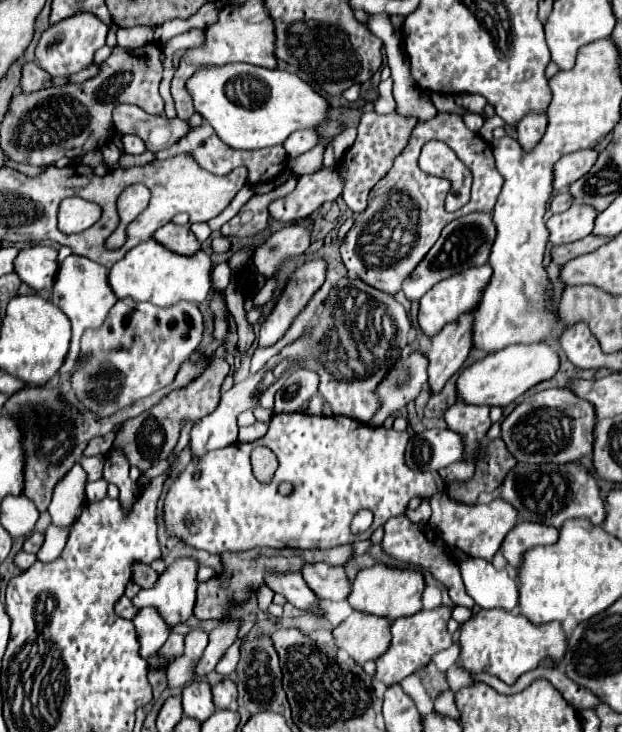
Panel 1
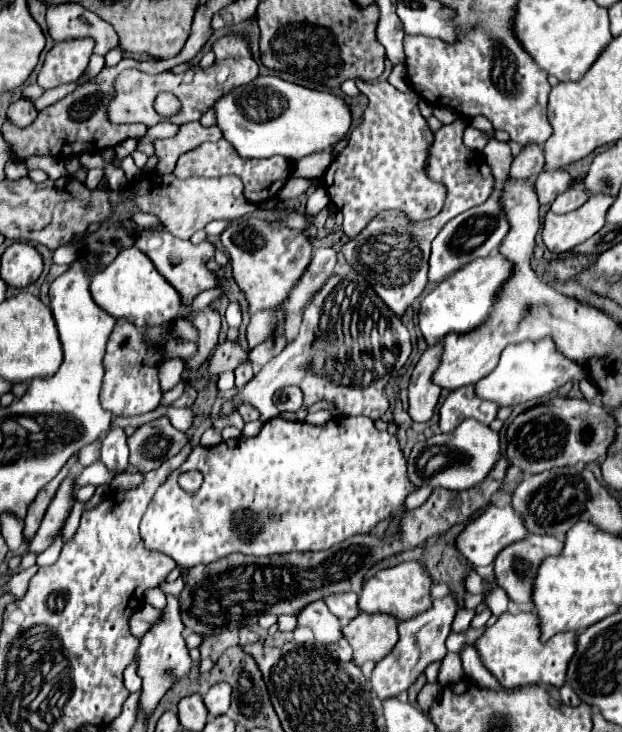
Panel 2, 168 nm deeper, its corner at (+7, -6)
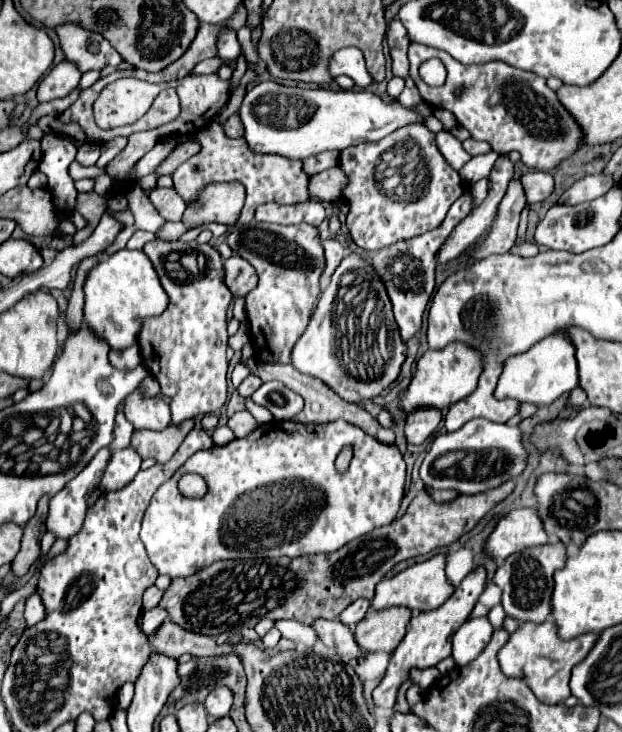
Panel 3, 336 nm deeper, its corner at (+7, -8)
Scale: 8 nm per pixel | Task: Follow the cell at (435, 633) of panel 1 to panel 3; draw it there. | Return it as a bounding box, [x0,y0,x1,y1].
[372,568,486,708]

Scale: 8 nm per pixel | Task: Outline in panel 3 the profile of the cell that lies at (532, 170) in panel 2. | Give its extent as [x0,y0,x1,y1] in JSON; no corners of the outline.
[474,178,526,258]

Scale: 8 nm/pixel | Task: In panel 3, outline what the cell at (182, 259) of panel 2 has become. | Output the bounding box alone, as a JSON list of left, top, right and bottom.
[138,240,232,424]

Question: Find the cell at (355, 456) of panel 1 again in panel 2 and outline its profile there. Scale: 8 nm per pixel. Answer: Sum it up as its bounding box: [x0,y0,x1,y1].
[140,416,416,568]

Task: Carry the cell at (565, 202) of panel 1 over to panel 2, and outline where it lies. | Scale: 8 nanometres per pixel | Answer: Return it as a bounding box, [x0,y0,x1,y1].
[552,186,590,214]

